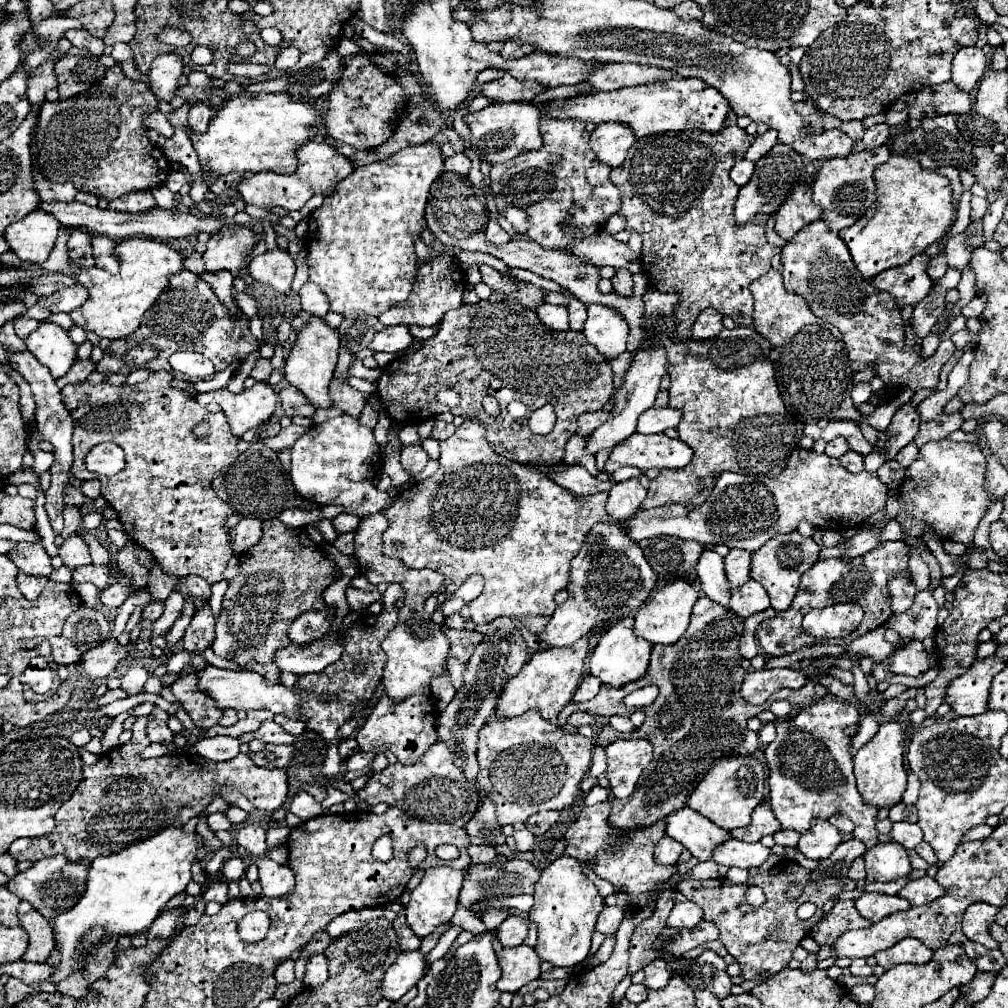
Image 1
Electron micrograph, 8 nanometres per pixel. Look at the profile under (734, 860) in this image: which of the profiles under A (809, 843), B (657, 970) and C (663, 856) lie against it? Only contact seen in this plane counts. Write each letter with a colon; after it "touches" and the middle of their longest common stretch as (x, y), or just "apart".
A: apart
B: apart
C: apart

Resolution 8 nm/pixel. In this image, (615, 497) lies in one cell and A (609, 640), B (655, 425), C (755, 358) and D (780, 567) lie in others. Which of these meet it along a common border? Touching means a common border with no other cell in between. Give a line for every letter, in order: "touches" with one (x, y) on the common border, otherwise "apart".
A: apart
B: apart
C: touches (645, 499)
D: apart

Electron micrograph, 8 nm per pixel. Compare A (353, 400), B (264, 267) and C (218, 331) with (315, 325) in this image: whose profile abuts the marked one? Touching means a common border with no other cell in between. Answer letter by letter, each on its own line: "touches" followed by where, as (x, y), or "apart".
A: touches (328, 391)
B: apart
C: apart

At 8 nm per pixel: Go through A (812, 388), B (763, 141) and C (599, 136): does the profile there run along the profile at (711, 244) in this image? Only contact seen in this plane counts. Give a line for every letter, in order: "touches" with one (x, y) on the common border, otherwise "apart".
A: touches (752, 295)
B: touches (749, 146)
C: touches (625, 155)

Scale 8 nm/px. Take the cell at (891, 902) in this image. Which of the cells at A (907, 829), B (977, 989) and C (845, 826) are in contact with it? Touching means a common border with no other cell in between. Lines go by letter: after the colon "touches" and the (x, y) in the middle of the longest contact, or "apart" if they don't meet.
A: apart
B: apart
C: apart

